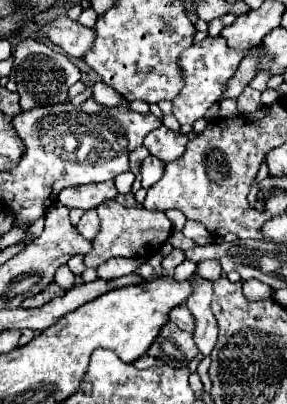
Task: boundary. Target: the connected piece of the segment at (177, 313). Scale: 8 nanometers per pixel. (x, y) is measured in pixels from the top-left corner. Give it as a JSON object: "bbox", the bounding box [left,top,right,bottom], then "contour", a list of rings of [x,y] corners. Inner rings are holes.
{"bbox":[169,308,195,332],"contour":[[[173,308],[169,316],[171,316],[171,322],[175,322],[181,330],[193,332],[195,320],[193,320],[193,314],[189,312],[189,308]]]}

